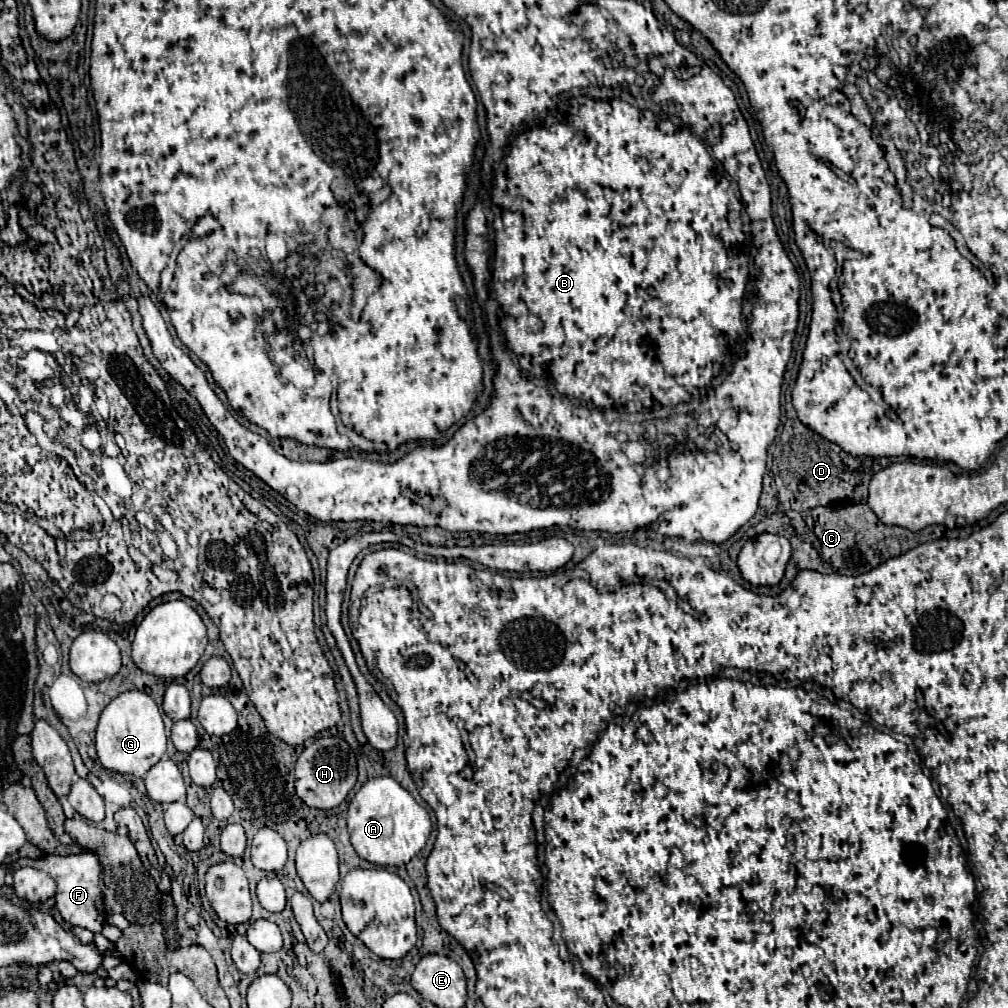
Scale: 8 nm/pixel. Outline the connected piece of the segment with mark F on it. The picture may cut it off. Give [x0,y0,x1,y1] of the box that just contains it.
[1,850,105,932]

